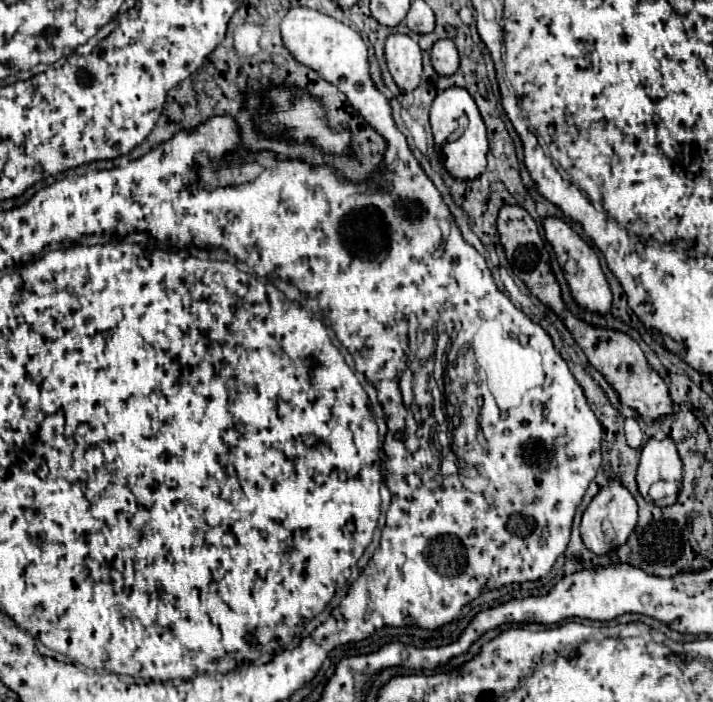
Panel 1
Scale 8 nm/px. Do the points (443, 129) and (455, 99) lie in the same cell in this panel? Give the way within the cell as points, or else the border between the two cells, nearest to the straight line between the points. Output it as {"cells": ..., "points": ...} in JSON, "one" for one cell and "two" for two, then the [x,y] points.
{"cells":"one","points":[[447,114]]}

